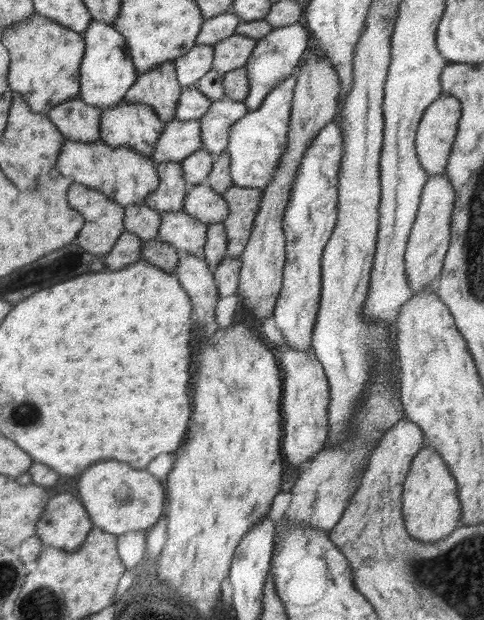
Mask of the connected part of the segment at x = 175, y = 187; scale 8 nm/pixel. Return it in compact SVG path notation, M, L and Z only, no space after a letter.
M175 161L158 163L156 173L160 177L160 184L144 198L143 203L161 212L181 211L189 190L184 179L182 164Z

